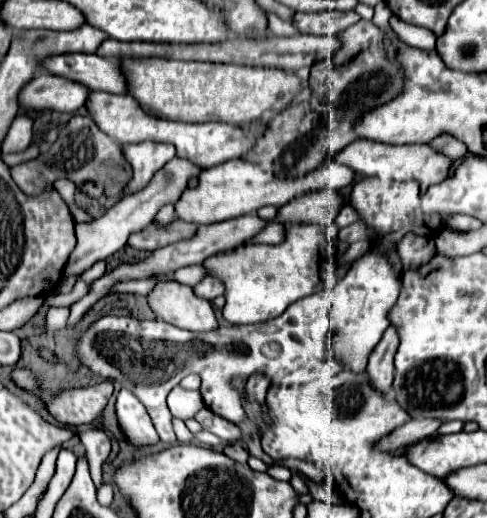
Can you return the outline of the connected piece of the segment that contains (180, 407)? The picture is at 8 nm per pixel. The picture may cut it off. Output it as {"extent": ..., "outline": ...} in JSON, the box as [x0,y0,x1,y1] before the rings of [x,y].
{"extent":[168,385,204,419],"outline":[[[178,385],[168,395],[168,407],[174,417],[190,419],[204,407],[204,401],[202,401],[200,391],[186,391]]]}

